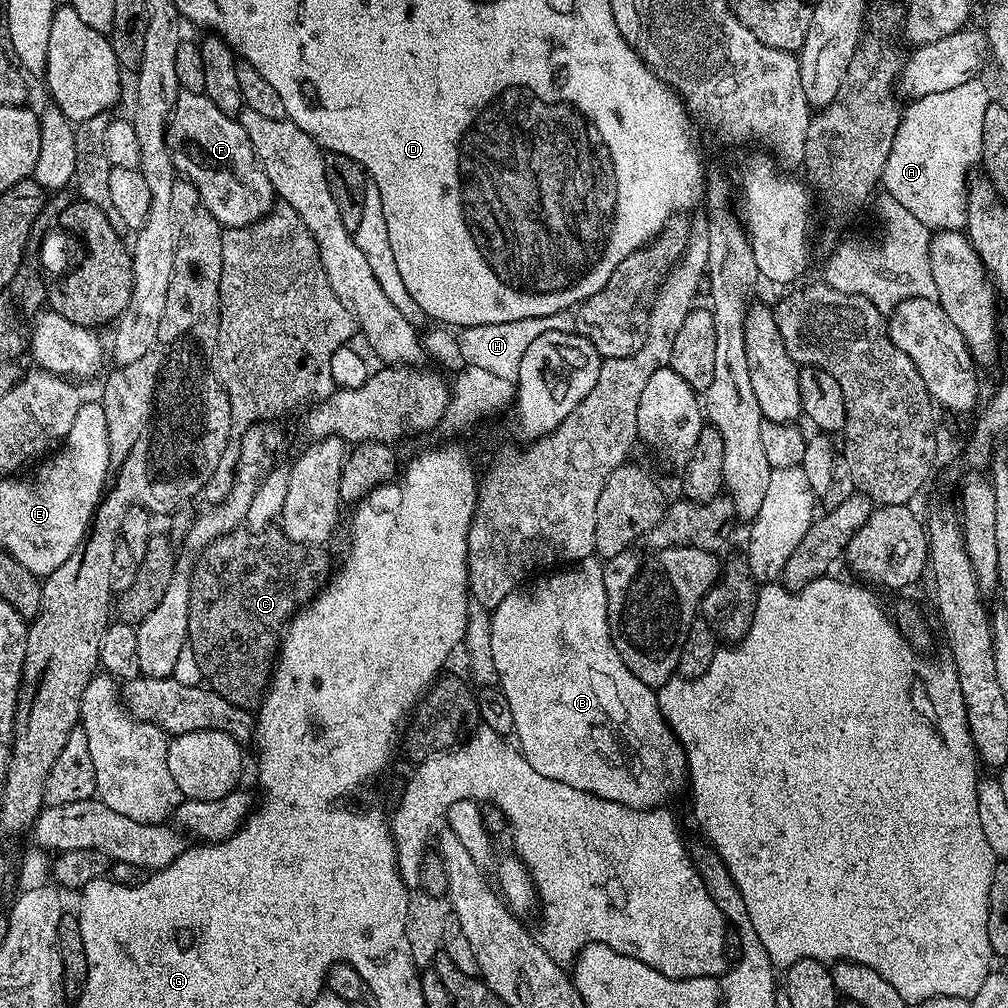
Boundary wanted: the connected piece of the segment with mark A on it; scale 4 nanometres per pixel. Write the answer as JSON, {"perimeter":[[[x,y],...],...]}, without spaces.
{"perimeter":[[[973,78],[954,90],[913,99],[903,109],[882,188],[930,230],[960,230],[967,223],[968,181],[971,168],[980,164],[982,118],[989,103],[987,86]]]}

